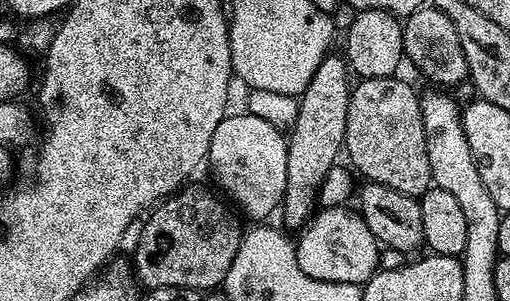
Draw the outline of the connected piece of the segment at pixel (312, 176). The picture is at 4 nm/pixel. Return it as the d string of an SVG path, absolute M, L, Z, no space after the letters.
M329 53L317 65L317 73L313 73L313 81L298 96L296 121L289 128L288 147L288 183L281 206L284 228L302 228L312 218L317 207L319 186L325 179L325 173L337 166L335 159L344 150L345 117L349 113L349 97L352 80L347 80L349 68L342 54Z

